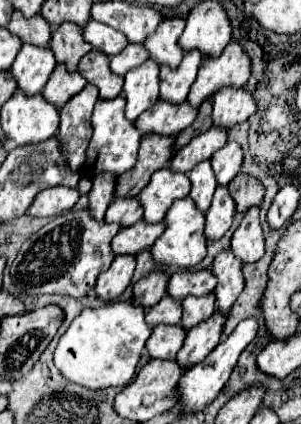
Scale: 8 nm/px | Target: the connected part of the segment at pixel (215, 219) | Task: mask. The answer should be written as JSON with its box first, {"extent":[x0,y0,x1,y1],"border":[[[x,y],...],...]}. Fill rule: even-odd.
{"extent":[204,185,234,241],"border":[[[218,185],[214,199],[212,199],[212,207],[206,213],[206,227],[204,227],[204,237],[206,241],[218,241],[222,239],[222,235],[230,229],[232,219],[234,219],[234,201],[228,193],[226,187]]]}

